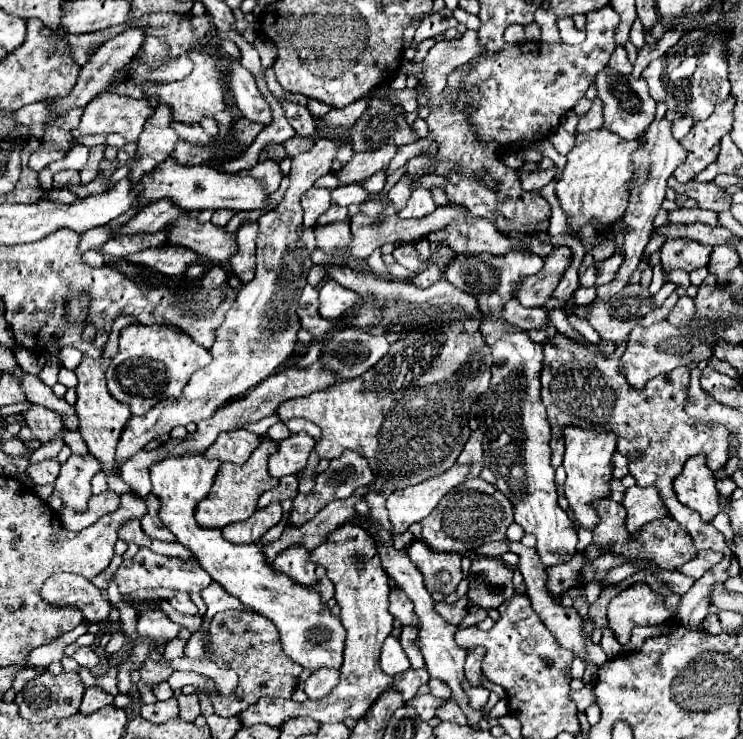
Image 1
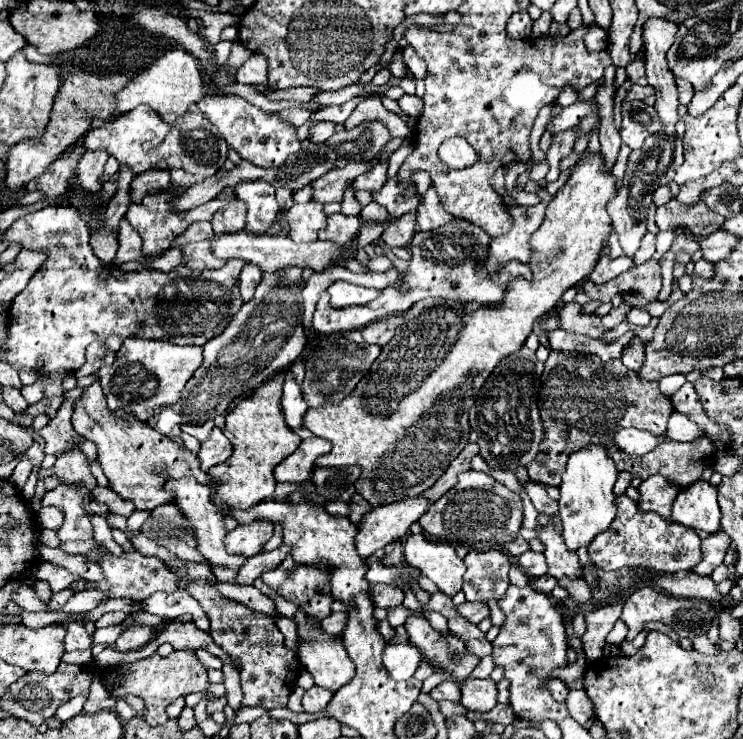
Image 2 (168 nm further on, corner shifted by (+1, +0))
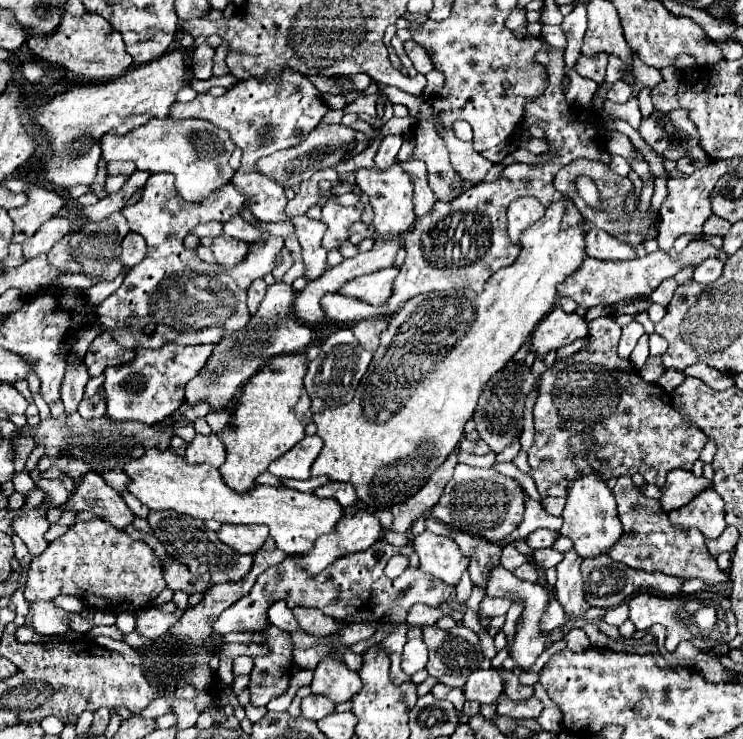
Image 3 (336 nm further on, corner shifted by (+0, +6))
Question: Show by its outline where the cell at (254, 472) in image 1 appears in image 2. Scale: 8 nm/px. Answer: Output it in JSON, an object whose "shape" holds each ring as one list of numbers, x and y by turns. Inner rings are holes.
{"shape":[[286,372,276,374,270,382,256,388,256,392,250,398,244,398,242,402,238,402,230,414,226,414,226,426,222,428,222,432,230,440,234,452,226,462,208,470,208,474,214,480,222,480,222,484,216,486,216,492,212,494,218,506,248,510,260,504,260,500,270,498,276,488,272,470,286,456,290,456,302,442,300,436,292,428,288,428,282,414,280,398,282,398,284,378,286,378]]}

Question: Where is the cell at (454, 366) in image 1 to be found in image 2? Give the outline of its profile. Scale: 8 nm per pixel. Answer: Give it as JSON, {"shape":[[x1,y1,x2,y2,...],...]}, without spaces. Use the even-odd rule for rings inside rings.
{"shape":[[584,152,582,158,580,158,580,162,574,166,574,172,572,172,568,184,566,184,562,190,558,190,558,194,550,200,550,204,546,206,546,218,544,218,542,226,540,226,540,228,532,234,532,238,530,238,532,256,530,256,530,264,528,264,528,266,532,268,532,280,520,280,520,278,510,280,510,284,508,284,508,296,504,296,504,300,502,300,500,304,482,306,482,308,478,308,478,310,474,310,474,312,464,312,464,308,462,308,460,302,456,302,456,300,426,298,426,300,422,300,422,302,416,302,416,304,406,312,404,324,402,324,400,328,396,328,394,338,392,338,386,346,382,346,380,356,374,360,374,372,368,372,368,374,360,380,360,384,356,386,356,390,354,390,348,398,344,398,340,404,324,404,324,406,320,406,320,408,310,408,310,410,304,414,304,426,306,426,314,436,332,442,332,452,330,452,328,456,318,458,316,464,314,464,316,468,320,468,320,466,322,466,322,468,328,468,328,466,334,466,334,468,338,468,338,466,360,466,362,472,360,472,360,478,356,480,356,488,358,488,356,492,358,492,368,504,372,504,374,508,376,508,376,506,390,504,390,502,396,502,396,500,406,500,408,496,418,496,420,492,428,490,428,488,444,474,444,470,448,468,448,464,450,464,450,462,458,456,458,452,466,446,468,432,470,432,470,426,468,426,468,410,470,410,470,406,474,404,474,398,476,398,478,390,482,388,482,384,486,382,486,378,488,378,488,376,492,374,492,370,496,368,496,364,498,364,500,360,504,360,504,356,510,356,510,352,518,352,518,350,522,348,522,344,526,342,528,334,532,332,536,320,542,318,544,314,548,314,548,312,560,302,560,296,562,296,568,288,572,288,572,286,576,286,578,282,582,282,584,276,588,276,588,274,592,272,592,268,596,266,598,256,600,256,600,250,602,250,602,246,606,244,606,238,608,238,610,232,612,232,612,220,610,220,610,214,606,212,606,204,608,204,608,200,612,200,612,198,616,196,614,176,612,176,612,174,606,174,606,172,608,172,608,170,606,170,606,162,604,162,604,156,602,156,602,154,588,154,588,152],[412,368,430,368,430,372,412,372]]}

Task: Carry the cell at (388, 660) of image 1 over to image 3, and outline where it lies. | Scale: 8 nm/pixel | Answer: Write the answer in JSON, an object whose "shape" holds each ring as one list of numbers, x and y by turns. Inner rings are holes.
{"shape":[[415,638,415,640,407,640,405,648,403,648,403,662,401,662,401,668,405,674,415,674,417,670,425,668,427,664,427,646,421,638]]}

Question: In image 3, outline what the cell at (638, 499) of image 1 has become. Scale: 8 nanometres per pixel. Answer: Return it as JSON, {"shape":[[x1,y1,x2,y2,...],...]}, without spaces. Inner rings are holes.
{"shape":[[671,470,667,474,667,480,665,484,659,488,661,492,661,508,663,512,671,512,675,508,681,508,685,506,695,494,699,494,701,490,709,488,711,482,705,480,703,476,697,478,693,476,693,472,687,472,687,470]]}

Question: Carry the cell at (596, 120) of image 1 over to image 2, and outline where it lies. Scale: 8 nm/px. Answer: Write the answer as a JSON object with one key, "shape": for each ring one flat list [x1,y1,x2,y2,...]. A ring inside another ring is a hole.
{"shape":[[566,130,566,132,558,132,552,136,552,144,546,152,546,162,550,164,550,172,546,176,546,182,554,182,560,174,560,160,564,156,568,156,572,152,576,140,576,132,574,130]]}

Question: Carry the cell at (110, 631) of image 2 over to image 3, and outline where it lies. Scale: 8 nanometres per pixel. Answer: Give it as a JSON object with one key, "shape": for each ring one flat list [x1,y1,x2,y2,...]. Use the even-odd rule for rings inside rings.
{"shape":[[121,612,121,614,117,614,115,626,117,626,123,634,129,634,129,632,135,630,135,616,129,614,129,612]]}

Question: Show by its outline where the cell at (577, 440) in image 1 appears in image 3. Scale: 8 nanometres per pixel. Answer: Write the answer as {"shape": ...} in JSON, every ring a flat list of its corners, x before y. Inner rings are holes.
{"shape":[[597,470,575,478,567,490,567,504,563,510,563,526,559,530,561,536,573,540,573,548,581,558,593,558,609,550,617,538,621,538,621,522,617,518,617,506,611,488,601,478]]}

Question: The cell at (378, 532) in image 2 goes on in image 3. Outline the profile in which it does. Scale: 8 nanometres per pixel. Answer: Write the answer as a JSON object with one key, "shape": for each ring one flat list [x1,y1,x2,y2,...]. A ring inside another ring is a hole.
{"shape":[[357,510,355,514,347,514,341,518,337,530,333,534,325,534,317,538,313,550,299,558,299,564,309,574,319,574,335,558,363,552,373,546,381,538,381,522,369,510]]}

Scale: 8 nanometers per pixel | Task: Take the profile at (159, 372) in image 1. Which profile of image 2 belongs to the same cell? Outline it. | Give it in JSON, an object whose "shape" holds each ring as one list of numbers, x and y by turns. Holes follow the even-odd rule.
{"shape":[[126,338,116,354,116,362,112,366,100,368,98,376,102,392,108,400,108,408,112,412,124,410,132,414,136,420,148,422,156,408,172,406,180,400,186,382,192,378,200,364,202,364,200,346,176,346,164,340]]}

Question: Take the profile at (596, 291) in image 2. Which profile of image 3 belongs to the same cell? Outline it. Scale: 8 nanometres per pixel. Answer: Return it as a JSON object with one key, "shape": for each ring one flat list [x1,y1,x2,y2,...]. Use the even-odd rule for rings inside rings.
{"shape":[[703,240,691,242,685,248,685,254,677,262,671,260,669,254,665,254,661,250,651,252,643,258,629,260,629,262,601,262,597,258,585,258,585,262,581,264,581,270,577,270,577,274,573,274,565,282,561,282,561,286,557,286,557,292,561,296,571,296,583,308,593,308,599,304,611,306,623,298,647,298,665,278,675,276,677,270,681,270,683,266,689,266,689,264,697,266,709,256,717,256,721,260,727,260,723,250,713,248,709,242,703,242]]}

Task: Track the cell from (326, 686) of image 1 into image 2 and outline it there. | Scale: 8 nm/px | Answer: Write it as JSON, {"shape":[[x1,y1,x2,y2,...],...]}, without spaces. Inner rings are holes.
{"shape":[[318,686,310,688,310,690,304,694,304,698,302,698,304,712,308,712,308,714,318,714,318,712,322,712,322,710,328,706,330,698,332,698,332,692,330,692,330,690,324,690,324,688,318,688]]}

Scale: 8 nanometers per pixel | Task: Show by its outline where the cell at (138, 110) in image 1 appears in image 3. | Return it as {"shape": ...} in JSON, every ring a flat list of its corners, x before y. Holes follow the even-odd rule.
{"shape":[[151,118,147,124,129,130,125,136,119,136,111,130,109,134,103,134,101,150,105,162,131,160,135,162,137,170,173,174,177,192,187,202,199,202,207,198,213,190,231,182,235,174,235,170,229,166,229,158,235,150,229,132,201,118,187,118,187,120]]}

